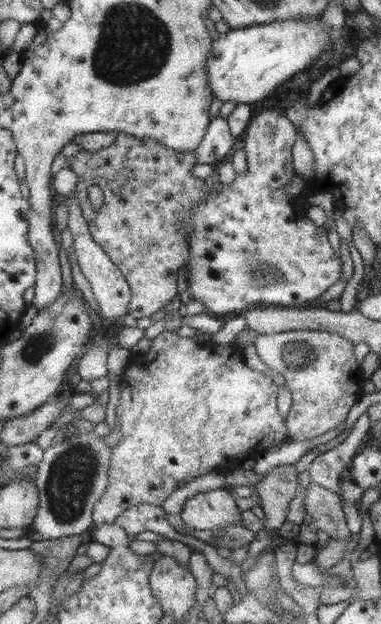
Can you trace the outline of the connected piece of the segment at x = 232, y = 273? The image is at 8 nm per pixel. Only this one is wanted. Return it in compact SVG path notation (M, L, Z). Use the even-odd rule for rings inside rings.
M262 110L258 112L256 116L253 116L246 127L246 134L243 151L245 152L246 172L244 174L236 174L234 180L226 186L220 186L220 190L214 190L210 187L210 192L206 196L204 202L199 202L198 206L194 208L192 212L192 223L190 229L190 238L188 238L188 257L183 266L180 266L180 288L183 290L184 299L196 300L200 304L204 305L206 313L212 316L230 314L230 312L237 312L244 310L244 308L252 309L258 306L278 306L278 307L294 307L294 308L306 308L306 305L310 305L310 301L314 301L319 296L322 296L331 284L334 284L342 274L341 261L337 254L334 254L334 250L330 248L330 244L327 240L327 233L321 226L316 226L305 215L308 204L302 197L298 199L292 199L290 196L286 196L284 192L284 185L290 183L290 179L295 175L293 170L293 164L291 159L291 150L294 141L296 140L295 126L285 117L283 112L278 110Z

